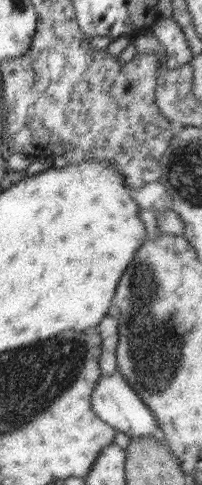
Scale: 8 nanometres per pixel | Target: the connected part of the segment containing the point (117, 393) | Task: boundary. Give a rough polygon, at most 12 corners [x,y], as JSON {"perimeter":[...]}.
{"perimeter":[[120,372],[93,388],[95,415],[130,438],[154,439],[160,423]]}

